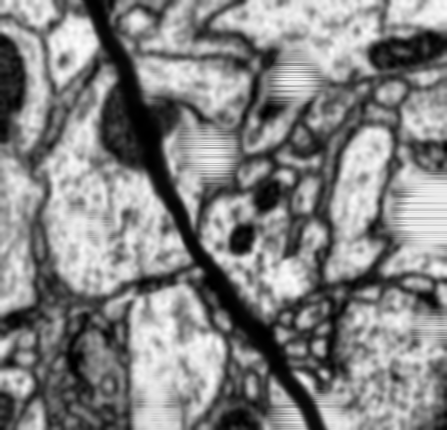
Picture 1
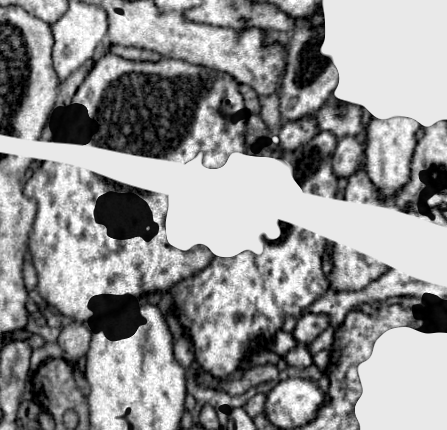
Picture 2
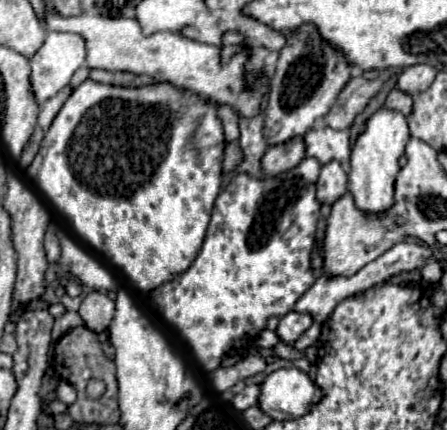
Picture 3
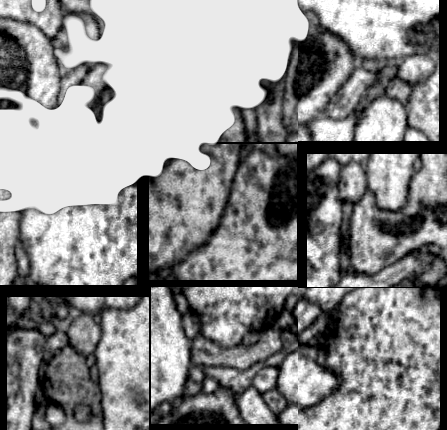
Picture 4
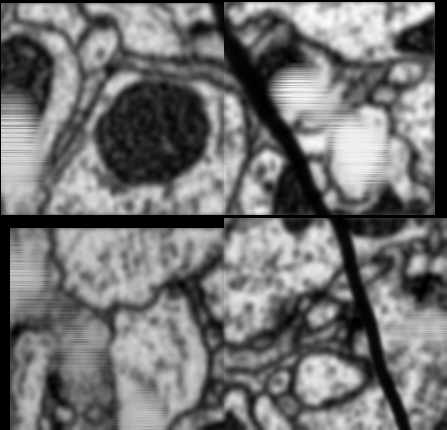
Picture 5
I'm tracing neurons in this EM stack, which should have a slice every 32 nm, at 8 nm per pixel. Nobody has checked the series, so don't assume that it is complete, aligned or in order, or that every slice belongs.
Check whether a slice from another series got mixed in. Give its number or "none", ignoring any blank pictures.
none

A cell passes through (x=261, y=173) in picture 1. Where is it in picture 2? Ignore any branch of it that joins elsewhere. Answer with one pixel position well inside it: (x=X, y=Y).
(x=293, y=135)

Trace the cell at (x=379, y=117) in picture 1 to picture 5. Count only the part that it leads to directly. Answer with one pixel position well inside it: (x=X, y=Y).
(x=382, y=94)

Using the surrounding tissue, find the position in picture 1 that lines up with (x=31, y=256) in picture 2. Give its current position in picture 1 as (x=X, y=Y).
(x=43, y=232)

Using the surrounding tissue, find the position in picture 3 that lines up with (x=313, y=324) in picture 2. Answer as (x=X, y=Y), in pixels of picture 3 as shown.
(x=299, y=320)

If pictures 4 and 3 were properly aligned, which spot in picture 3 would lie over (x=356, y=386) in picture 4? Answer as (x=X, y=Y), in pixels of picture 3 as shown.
(x=344, y=400)

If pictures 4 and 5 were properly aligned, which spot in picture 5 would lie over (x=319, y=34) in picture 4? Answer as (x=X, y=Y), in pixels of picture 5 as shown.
(x=290, y=47)

